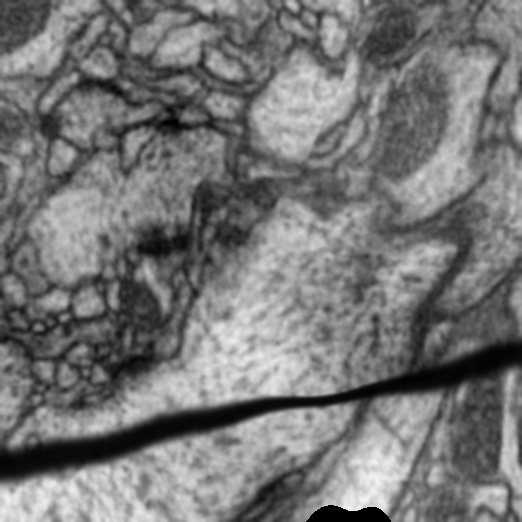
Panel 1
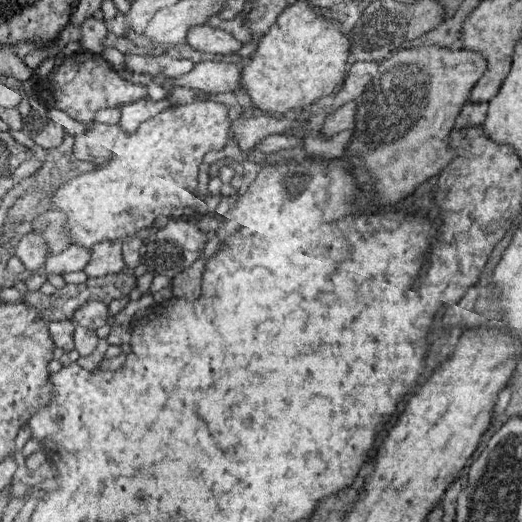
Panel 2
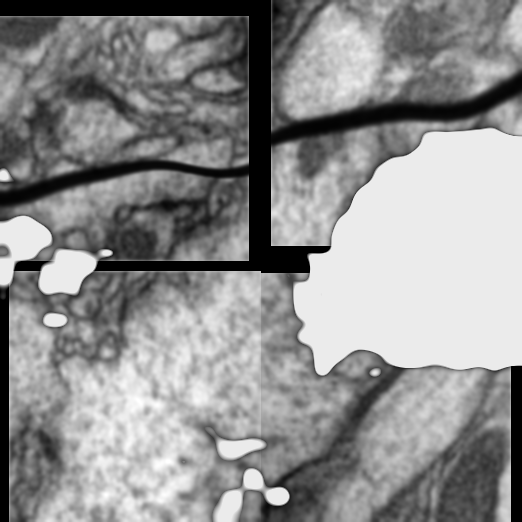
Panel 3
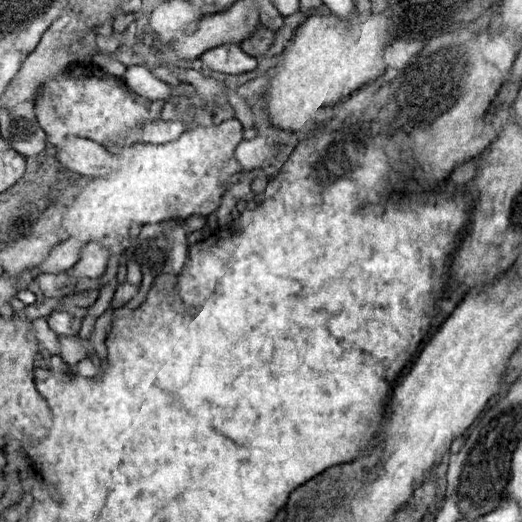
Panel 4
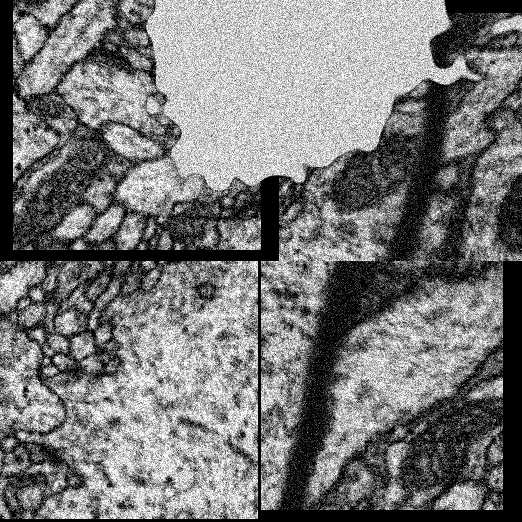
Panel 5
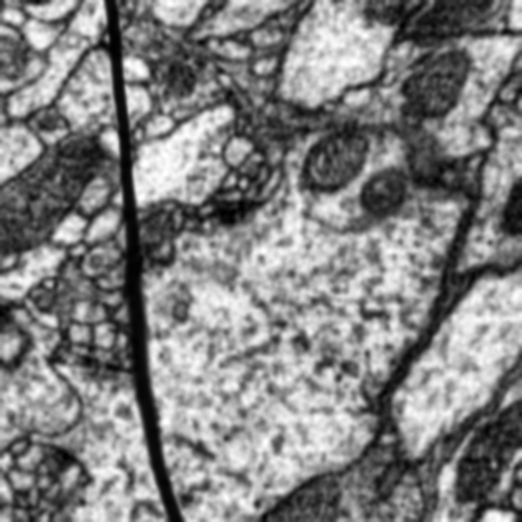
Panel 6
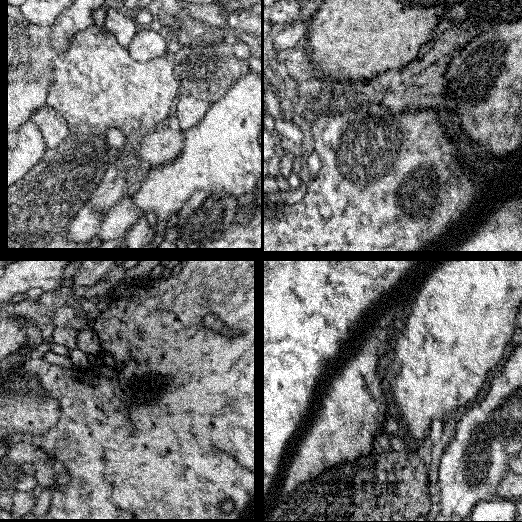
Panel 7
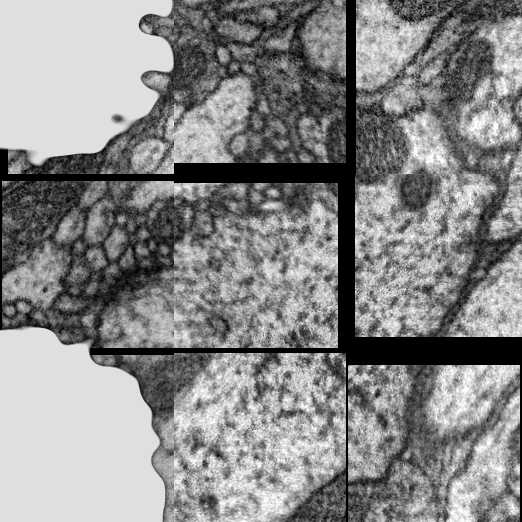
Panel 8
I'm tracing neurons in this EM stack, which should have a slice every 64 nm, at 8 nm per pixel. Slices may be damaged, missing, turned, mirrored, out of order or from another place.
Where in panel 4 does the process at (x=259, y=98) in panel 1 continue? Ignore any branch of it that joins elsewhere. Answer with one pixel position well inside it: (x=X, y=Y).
(x=327, y=71)

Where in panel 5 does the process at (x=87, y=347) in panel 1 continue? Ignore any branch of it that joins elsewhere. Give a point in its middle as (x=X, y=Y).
(x=69, y=323)

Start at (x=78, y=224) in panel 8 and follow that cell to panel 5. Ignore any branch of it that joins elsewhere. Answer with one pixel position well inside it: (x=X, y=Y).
(x=76, y=223)

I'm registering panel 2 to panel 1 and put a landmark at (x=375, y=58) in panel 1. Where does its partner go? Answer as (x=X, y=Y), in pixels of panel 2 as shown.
(x=355, y=51)

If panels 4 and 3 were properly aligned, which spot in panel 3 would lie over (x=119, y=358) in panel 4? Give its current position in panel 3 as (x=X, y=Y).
(x=132, y=340)

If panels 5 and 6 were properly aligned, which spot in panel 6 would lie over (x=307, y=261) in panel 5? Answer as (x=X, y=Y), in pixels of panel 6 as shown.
(x=299, y=272)

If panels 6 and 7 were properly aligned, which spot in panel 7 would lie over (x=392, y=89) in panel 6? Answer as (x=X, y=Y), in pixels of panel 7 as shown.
(x=420, y=79)

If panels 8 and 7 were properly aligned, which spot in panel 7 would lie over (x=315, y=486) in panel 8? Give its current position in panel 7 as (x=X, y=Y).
(x=304, y=475)

